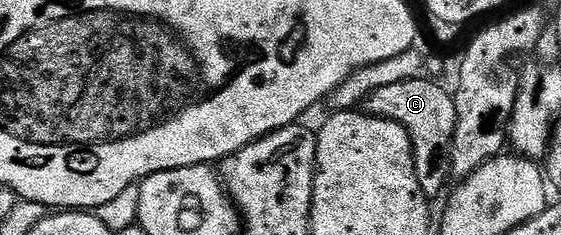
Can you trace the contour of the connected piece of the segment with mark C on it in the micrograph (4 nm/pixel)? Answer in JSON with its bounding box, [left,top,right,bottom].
[364,78,457,198]

